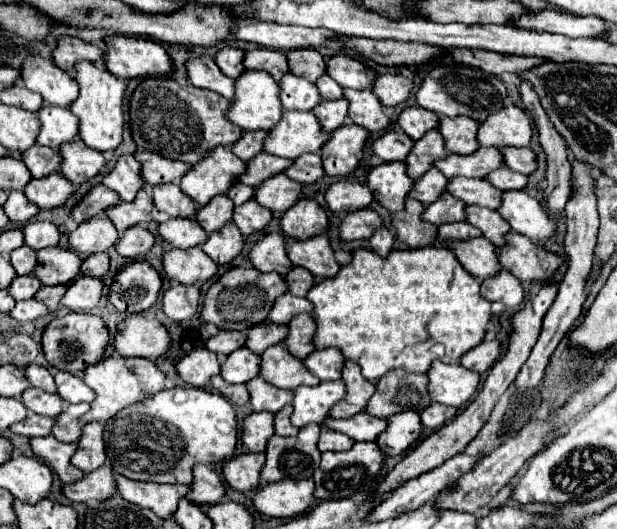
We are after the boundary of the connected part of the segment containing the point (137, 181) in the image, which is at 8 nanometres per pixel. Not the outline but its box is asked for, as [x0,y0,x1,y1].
[103,156,143,202]

